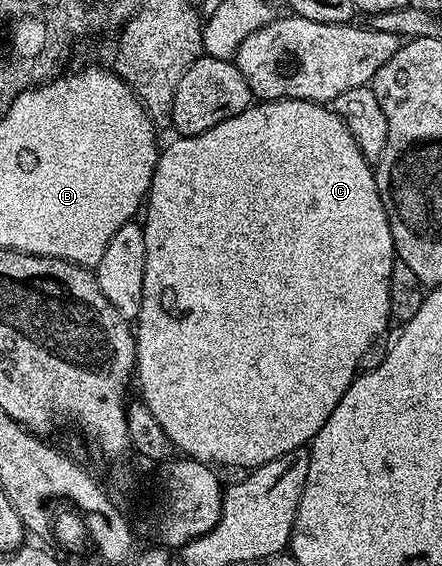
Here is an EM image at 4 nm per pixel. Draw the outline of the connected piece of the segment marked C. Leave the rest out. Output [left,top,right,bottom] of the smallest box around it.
[135,101,395,471]

